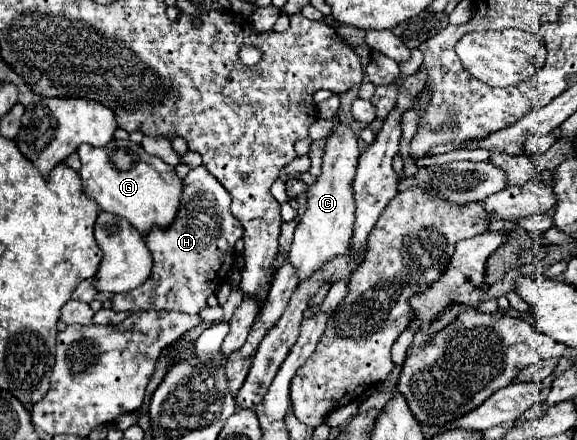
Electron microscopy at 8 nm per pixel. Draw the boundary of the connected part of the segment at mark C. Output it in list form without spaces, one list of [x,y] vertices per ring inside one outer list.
[[[337,120],[331,128],[331,134],[325,144],[321,174],[309,184],[307,196],[307,210],[301,216],[295,238],[289,250],[289,262],[297,266],[299,280],[309,278],[315,270],[319,270],[325,262],[343,254],[349,246],[355,222],[355,198],[353,198],[353,178],[359,164],[359,138],[355,136],[353,128],[341,120]]]

